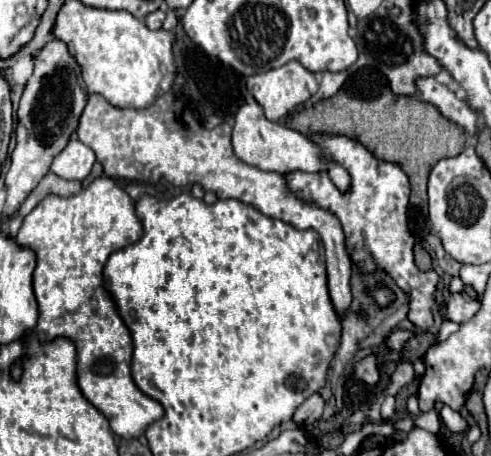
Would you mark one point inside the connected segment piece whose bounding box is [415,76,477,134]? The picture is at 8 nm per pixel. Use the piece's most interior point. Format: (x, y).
(430, 90)

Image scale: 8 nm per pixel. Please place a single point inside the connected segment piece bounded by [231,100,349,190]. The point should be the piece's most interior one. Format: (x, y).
(257, 141)

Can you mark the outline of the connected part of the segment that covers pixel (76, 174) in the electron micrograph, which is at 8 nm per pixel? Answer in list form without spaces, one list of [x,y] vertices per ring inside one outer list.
[[[71,138],[65,150],[53,160],[51,172],[65,180],[85,180],[95,164],[95,152],[77,138]]]

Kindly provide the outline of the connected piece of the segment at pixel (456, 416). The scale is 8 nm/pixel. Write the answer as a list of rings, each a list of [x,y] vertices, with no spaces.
[[[443,406],[441,410],[441,422],[451,430],[451,432],[467,432],[467,422],[463,420],[463,416],[447,406]]]

